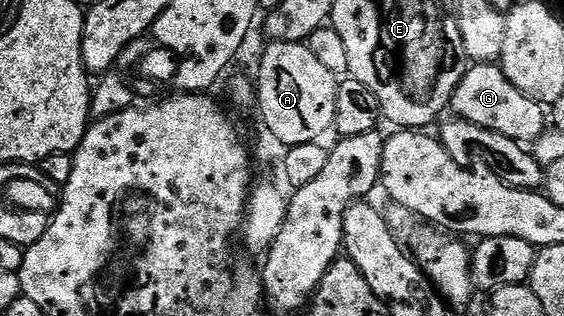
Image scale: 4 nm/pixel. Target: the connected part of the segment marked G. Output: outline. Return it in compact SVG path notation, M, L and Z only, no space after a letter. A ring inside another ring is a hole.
M473 64L466 67L465 77L459 82L451 101L451 112L456 119L467 124L491 130L495 134L503 134L518 142L535 142L547 131L547 112L527 94L515 90L496 64Z

